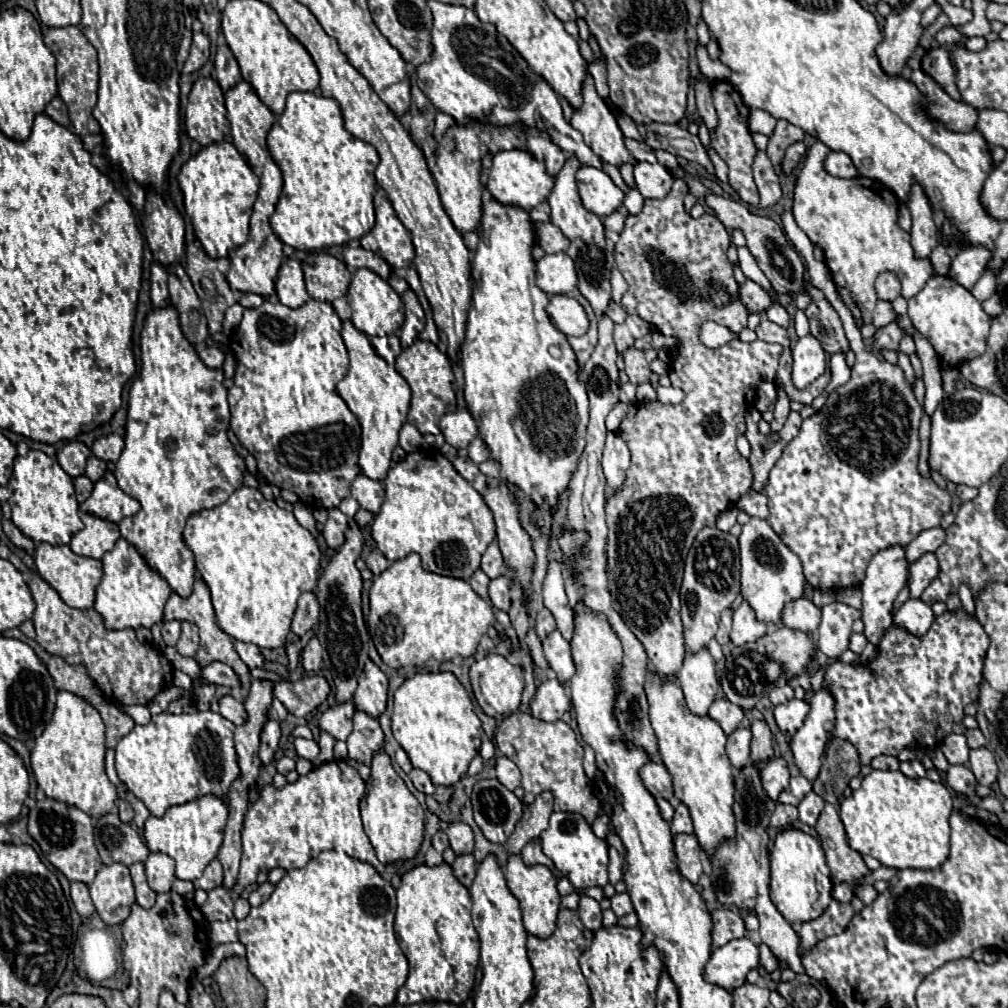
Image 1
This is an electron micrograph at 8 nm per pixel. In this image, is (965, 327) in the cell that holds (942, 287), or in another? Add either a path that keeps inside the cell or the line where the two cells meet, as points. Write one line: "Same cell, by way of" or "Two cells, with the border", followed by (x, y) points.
Same cell, by way of (951, 329)

